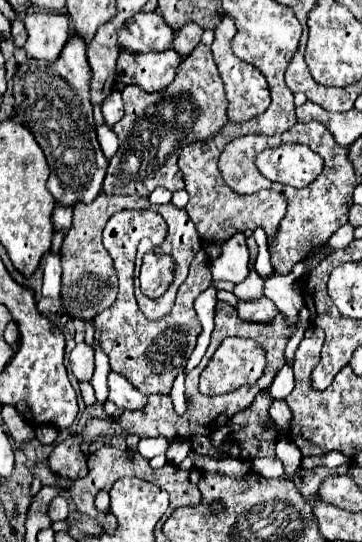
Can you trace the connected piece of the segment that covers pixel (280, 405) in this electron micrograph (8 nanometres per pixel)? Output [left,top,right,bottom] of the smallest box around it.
[271,400,293,434]

